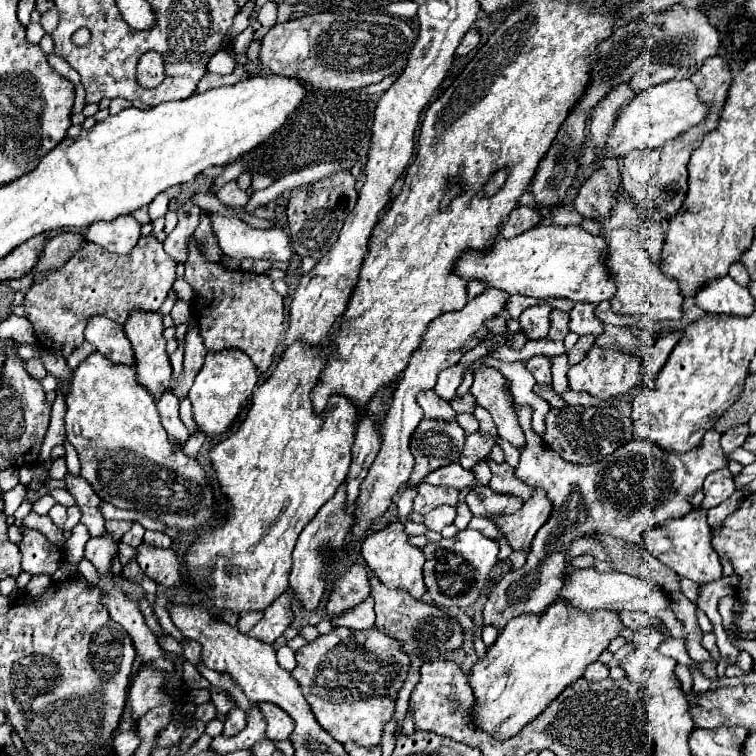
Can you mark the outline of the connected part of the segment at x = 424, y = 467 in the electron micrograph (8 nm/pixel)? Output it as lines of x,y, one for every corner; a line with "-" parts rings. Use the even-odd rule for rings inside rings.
422,420
410,438
410,450
414,456
414,472
408,480
408,488
422,484
428,472
458,462
464,446
464,430
458,424
446,424
438,420

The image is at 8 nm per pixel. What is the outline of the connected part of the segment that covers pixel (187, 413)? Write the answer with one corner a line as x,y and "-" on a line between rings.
188,396
180,400
180,418
182,418
182,422
188,426
188,430
196,428
194,420
192,420
192,405
191,401
188,400

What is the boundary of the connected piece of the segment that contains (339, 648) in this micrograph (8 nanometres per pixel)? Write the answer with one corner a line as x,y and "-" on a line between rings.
376,626
370,630
354,630
354,628
334,628
328,634
320,634
316,640
308,642
300,650
296,650
296,668
292,676
302,686
304,696
308,698
316,720
320,726
340,744
354,740
366,748
380,746
384,726
390,722
394,714
394,704
398,692
408,678
410,656
400,648
400,640
392,640
392,636
384,636
376,632

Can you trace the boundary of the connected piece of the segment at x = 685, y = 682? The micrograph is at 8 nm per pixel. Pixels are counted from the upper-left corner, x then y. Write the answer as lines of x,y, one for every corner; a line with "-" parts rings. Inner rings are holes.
677,664
675,674
681,682
681,688
685,694
692,692
693,678
689,669
683,665

